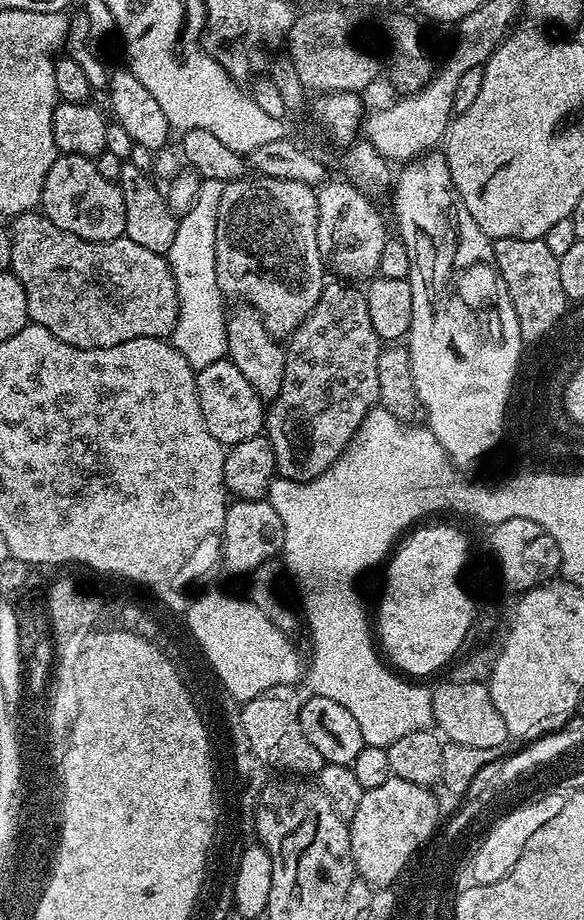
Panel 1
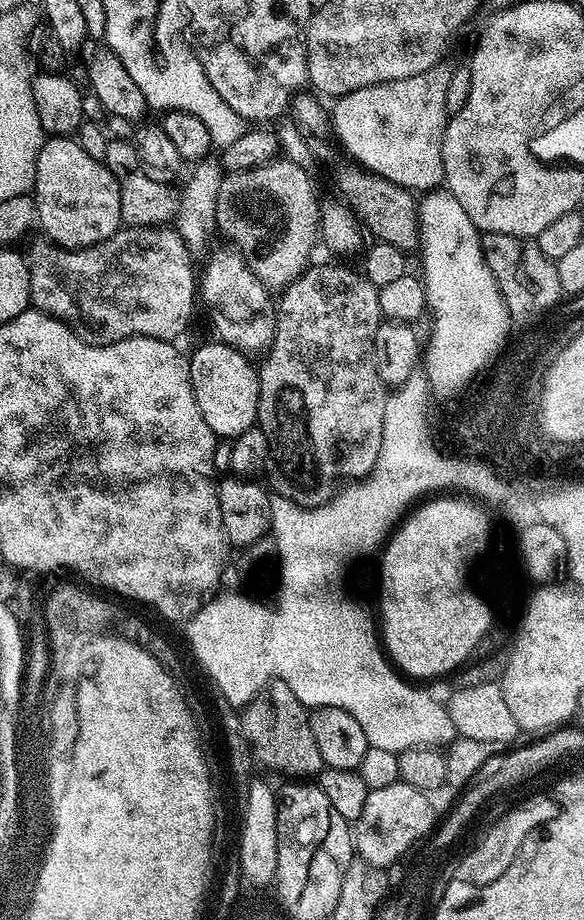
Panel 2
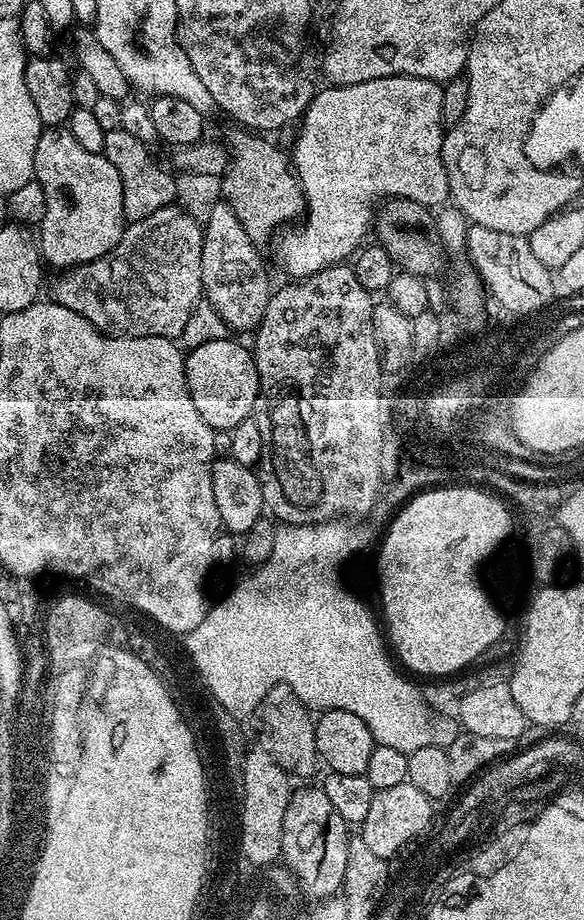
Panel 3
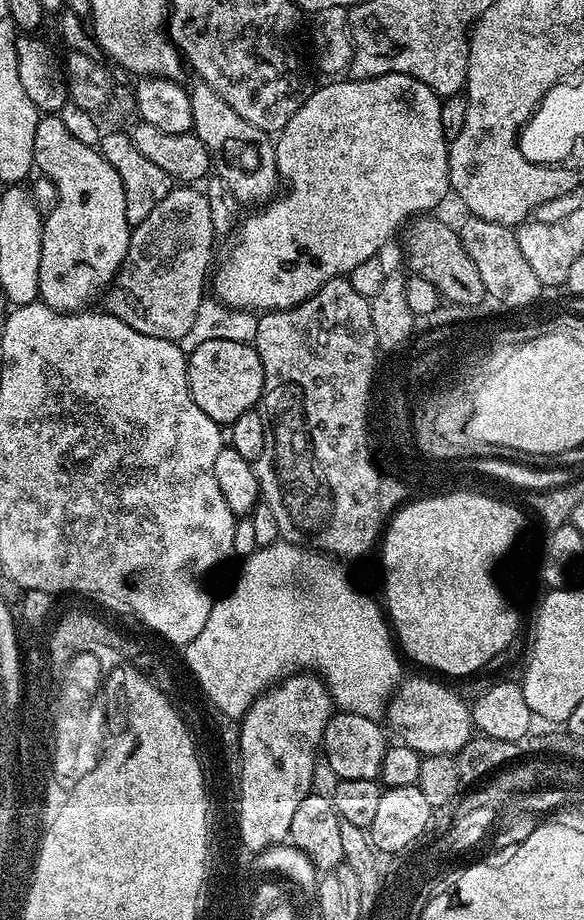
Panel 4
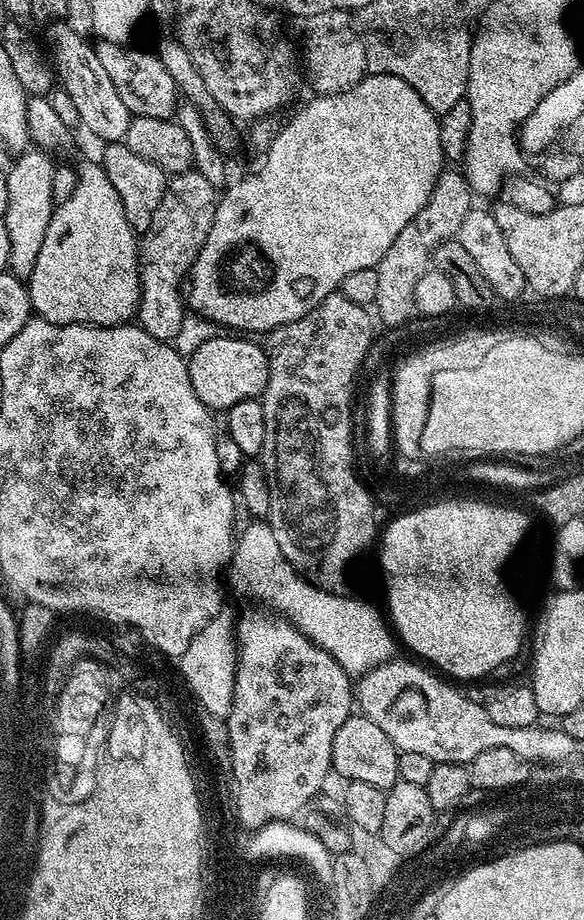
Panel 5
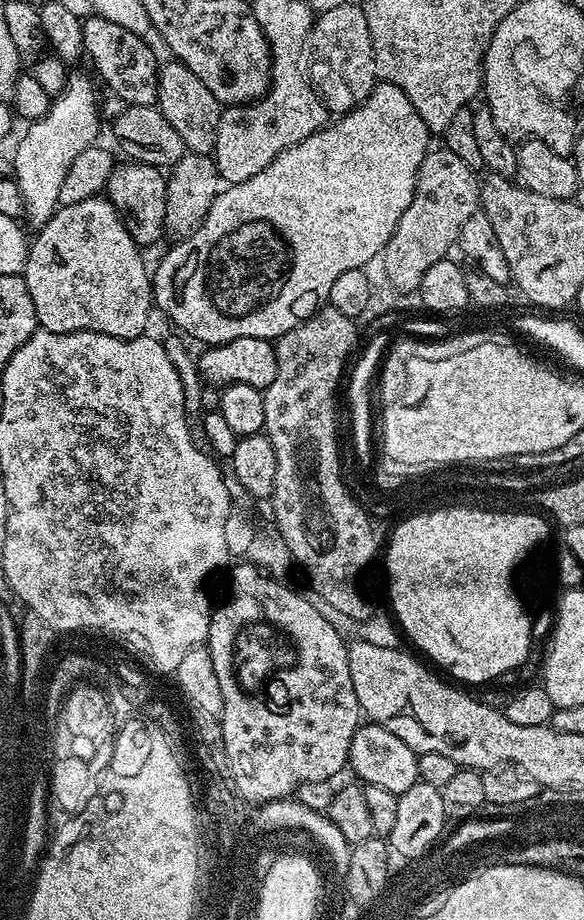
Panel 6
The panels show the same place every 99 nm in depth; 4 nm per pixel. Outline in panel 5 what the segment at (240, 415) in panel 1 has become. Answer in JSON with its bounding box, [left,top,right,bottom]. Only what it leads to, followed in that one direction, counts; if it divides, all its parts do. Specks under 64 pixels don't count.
[188,334,268,410]

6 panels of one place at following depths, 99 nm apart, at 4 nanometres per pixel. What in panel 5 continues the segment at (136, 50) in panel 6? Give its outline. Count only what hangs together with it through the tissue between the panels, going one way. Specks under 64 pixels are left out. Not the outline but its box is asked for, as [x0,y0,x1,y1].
[95,40,182,120]

